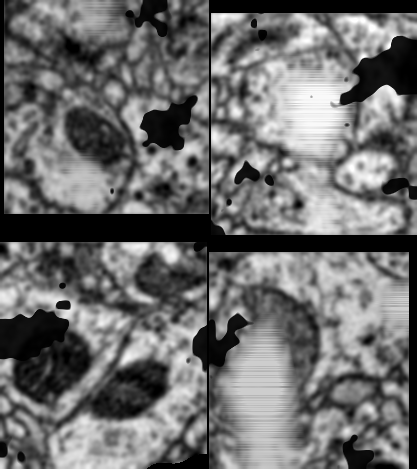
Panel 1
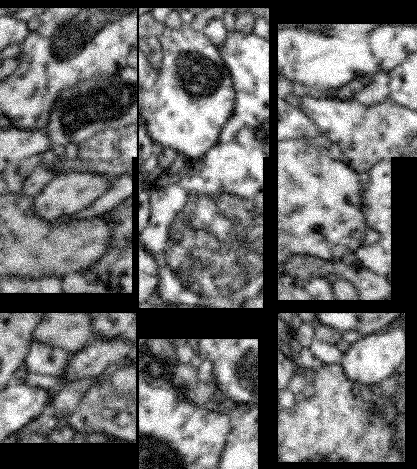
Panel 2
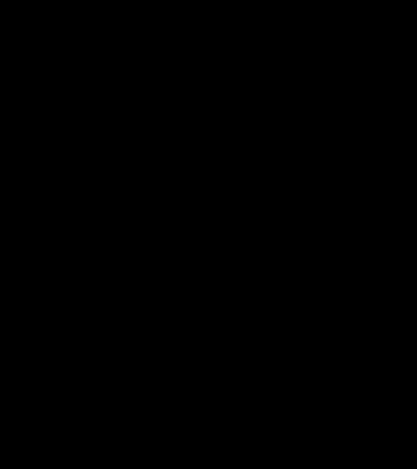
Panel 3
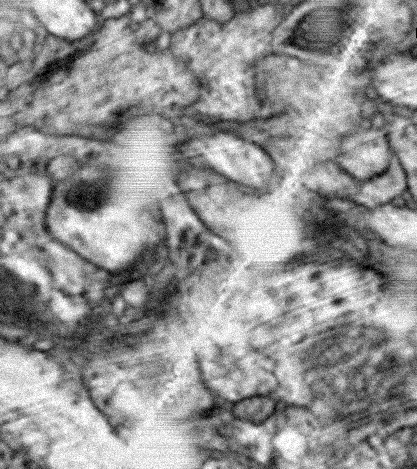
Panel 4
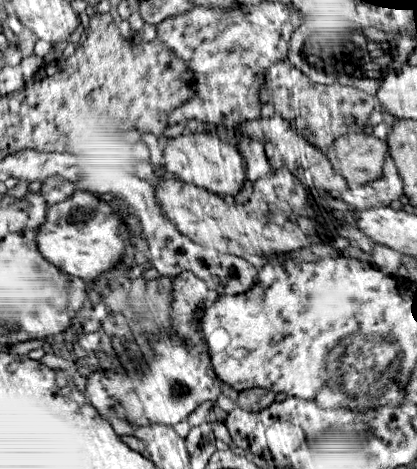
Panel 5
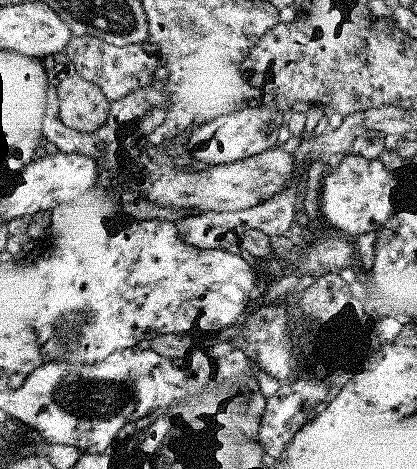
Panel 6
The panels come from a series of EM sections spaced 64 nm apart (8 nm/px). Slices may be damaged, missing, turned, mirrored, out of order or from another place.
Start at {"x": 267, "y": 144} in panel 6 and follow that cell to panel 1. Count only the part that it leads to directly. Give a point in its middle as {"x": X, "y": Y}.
{"x": 371, "y": 170}

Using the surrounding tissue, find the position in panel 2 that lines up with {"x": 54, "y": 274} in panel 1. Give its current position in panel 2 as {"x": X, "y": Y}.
{"x": 153, "y": 365}

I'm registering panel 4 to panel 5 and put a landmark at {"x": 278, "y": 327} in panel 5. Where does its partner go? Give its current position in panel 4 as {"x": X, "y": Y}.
{"x": 261, "y": 332}

